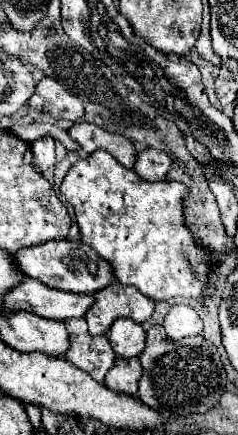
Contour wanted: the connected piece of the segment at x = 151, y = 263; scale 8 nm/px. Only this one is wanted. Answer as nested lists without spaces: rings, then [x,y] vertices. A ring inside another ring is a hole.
[[[99,149],[99,151],[91,153],[91,155],[87,155],[87,157],[79,159],[79,161],[69,169],[69,173],[65,175],[63,185],[61,185],[61,195],[63,195],[63,197],[73,205],[73,209],[75,209],[75,217],[77,217],[77,223],[79,223],[79,229],[81,229],[81,235],[83,235],[83,243],[87,243],[91,249],[95,249],[95,251],[99,253],[99,257],[107,259],[107,261],[113,265],[115,277],[117,277],[123,285],[133,285],[133,287],[137,287],[143,295],[147,295],[147,297],[153,299],[153,301],[201,299],[201,297],[205,295],[207,283],[209,283],[209,275],[211,275],[213,269],[215,269],[217,257],[215,257],[215,253],[213,253],[209,247],[205,247],[205,245],[201,245],[201,243],[195,241],[195,233],[193,233],[193,231],[187,227],[187,223],[185,223],[183,213],[185,213],[185,197],[189,195],[189,189],[187,189],[183,183],[179,183],[179,181],[157,181],[157,183],[145,181],[145,179],[141,179],[133,169],[125,169],[123,165],[119,165],[117,159],[115,159],[111,153],[107,153],[105,149]]]

